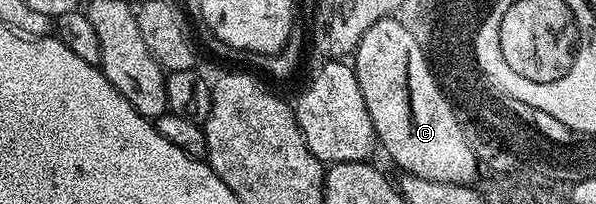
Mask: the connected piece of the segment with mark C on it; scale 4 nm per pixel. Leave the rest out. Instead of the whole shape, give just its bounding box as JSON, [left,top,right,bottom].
[353,18,481,184]

